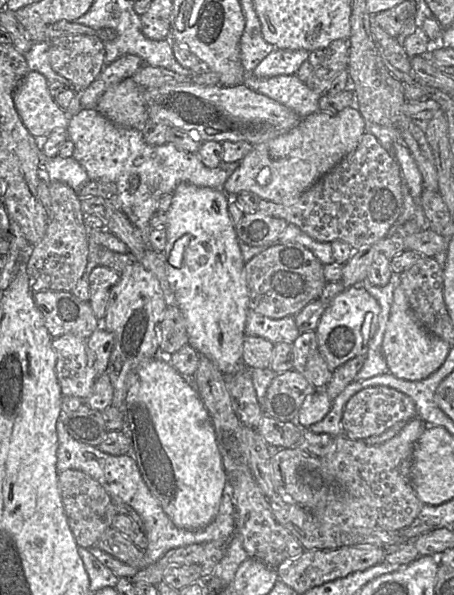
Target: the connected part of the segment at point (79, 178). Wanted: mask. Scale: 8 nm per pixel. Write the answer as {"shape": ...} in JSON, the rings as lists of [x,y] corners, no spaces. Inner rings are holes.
{"shape":[[[41,149],[41,167],[48,174],[49,182],[63,182],[70,186],[79,196],[82,186],[90,179],[86,170],[72,156],[63,158],[57,155],[48,158],[42,153]]]}

